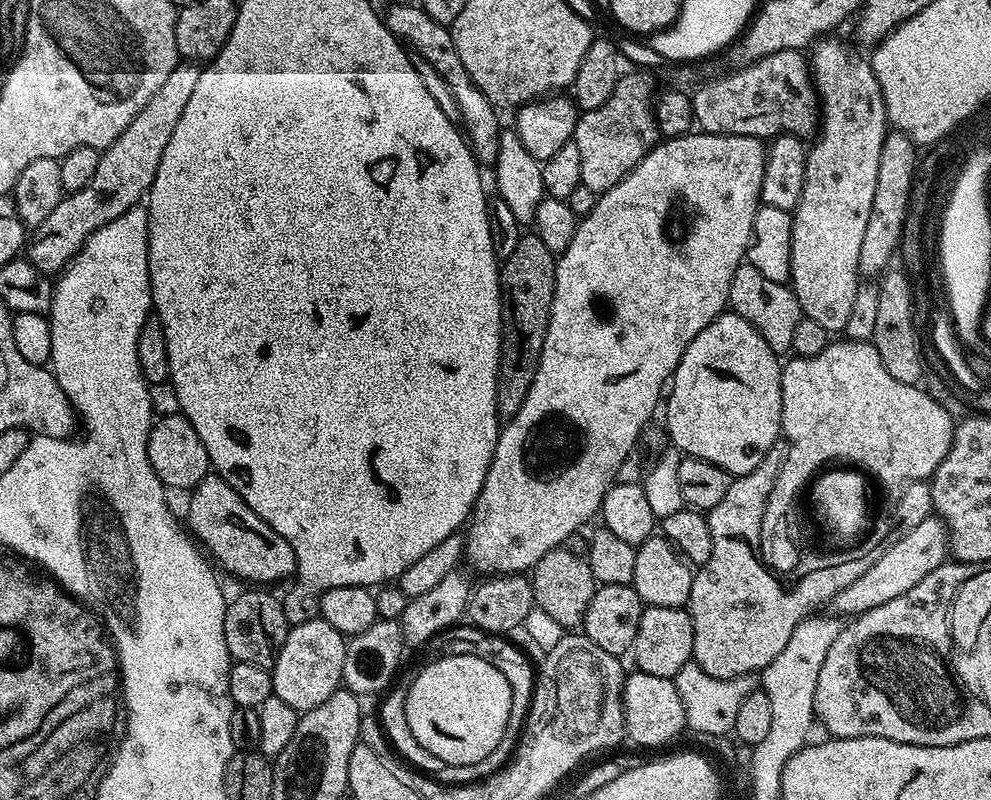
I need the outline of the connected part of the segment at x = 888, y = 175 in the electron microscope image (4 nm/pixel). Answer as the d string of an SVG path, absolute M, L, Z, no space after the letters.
M889 131L882 146L882 158L878 162L878 186L874 186L874 206L870 222L866 222L866 234L862 234L862 254L858 254L861 277L879 277L891 265L888 263L891 262L892 255L897 255L900 237L904 235L904 223L908 217L916 173L916 145L904 133Z

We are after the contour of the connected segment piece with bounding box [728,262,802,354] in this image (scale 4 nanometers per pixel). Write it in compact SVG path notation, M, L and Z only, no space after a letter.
M747 262L740 264L738 270L734 270L734 278L730 282L730 294L728 295L728 308L737 312L762 338L766 338L766 346L778 354L792 352L794 342L794 329L802 319L802 313L798 306L798 298L792 293L788 284L770 282L763 274L754 270L754 266Z

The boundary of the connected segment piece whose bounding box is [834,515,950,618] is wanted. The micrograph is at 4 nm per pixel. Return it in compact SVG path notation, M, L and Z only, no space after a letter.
M935 515L928 516L926 522L914 526L914 530L906 534L906 538L898 538L898 542L894 542L894 546L890 546L890 550L886 550L882 558L873 560L870 570L866 570L866 574L862 574L862 578L858 578L854 586L846 586L846 590L836 596L835 611L845 612L845 617L855 618L874 610L874 606L882 606L882 602L890 602L906 594L906 590L914 590L914 586L918 586L918 582L922 582L926 574L938 570L938 566L945 564L949 556L947 524Z

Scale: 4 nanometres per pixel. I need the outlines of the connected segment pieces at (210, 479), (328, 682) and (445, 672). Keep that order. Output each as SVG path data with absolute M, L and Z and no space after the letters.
M215 474L206 475L202 482L198 482L196 487L191 489L189 496L192 497L188 500L187 531L195 537L199 547L217 565L220 563L230 575L237 576L240 580L249 580L252 583L249 585L252 586L272 586L268 584L274 583L275 580L284 580L295 573L296 559L294 550L290 550L290 542L286 542L286 538L282 538L282 534L278 534L270 526L266 526L266 522L258 518L258 514L254 514L250 506L246 506L246 502L234 491L230 482Z
M322 618L301 619L291 625L276 664L270 670L275 696L282 698L297 714L322 706L341 687L345 643L346 637Z
M440 656L432 658L428 665L417 674L412 680L412 685L407 685L404 693L404 705L406 706L406 726L410 730L410 734L418 742L418 746L424 746L435 757L440 758L445 765L453 764L454 766L468 766L470 763L481 762L502 740L503 731L506 730L507 719L510 716L511 694L510 682L506 682L506 674L502 674L502 670L498 670L494 666L490 666L490 662L486 662L477 656Z

